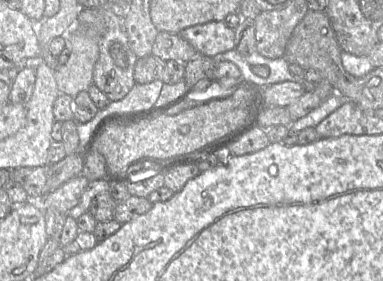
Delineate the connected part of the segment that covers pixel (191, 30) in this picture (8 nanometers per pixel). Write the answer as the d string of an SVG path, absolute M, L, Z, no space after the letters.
M211 21L191 26L178 33L188 41L199 54L212 58L235 48L235 29L229 28L223 21Z

